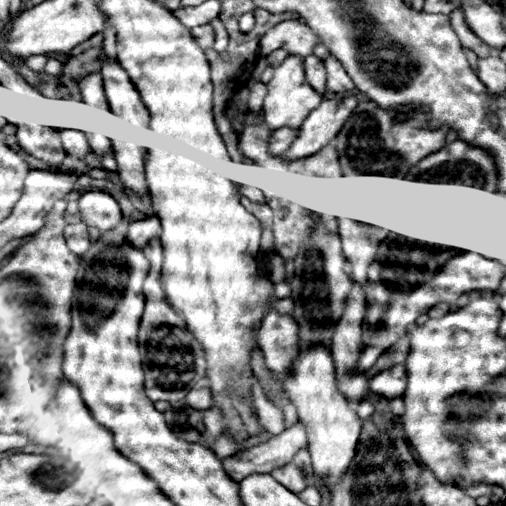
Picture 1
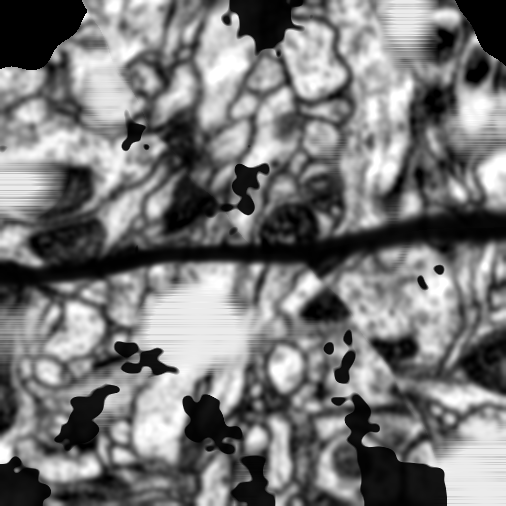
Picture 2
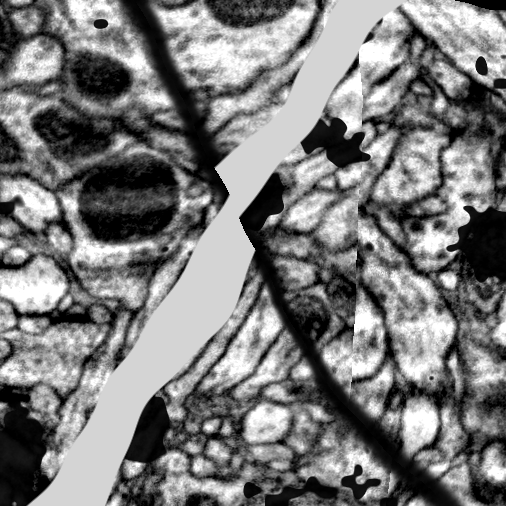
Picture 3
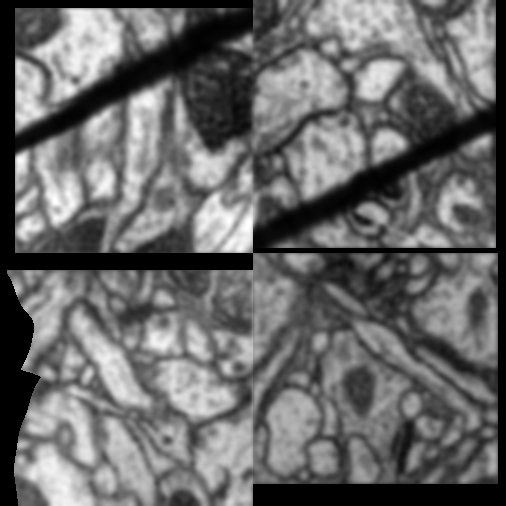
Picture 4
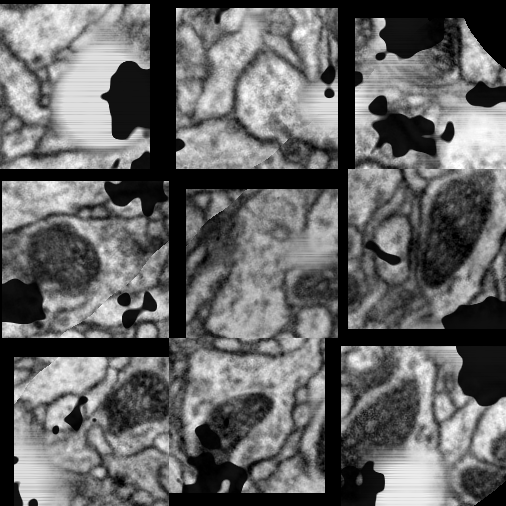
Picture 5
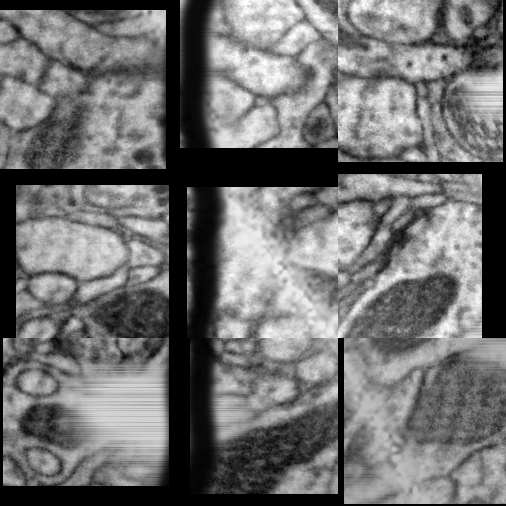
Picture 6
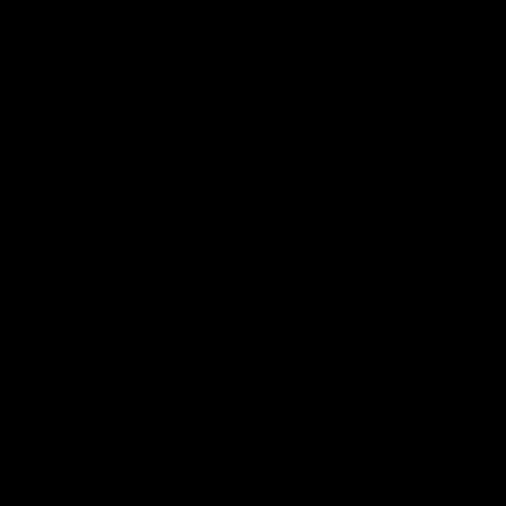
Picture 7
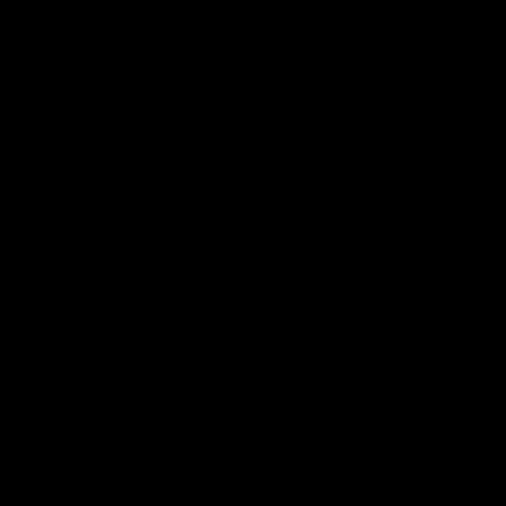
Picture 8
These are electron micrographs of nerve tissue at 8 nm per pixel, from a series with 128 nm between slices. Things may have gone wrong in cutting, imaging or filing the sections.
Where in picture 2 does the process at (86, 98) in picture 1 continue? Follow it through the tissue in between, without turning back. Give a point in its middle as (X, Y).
(217, 482)

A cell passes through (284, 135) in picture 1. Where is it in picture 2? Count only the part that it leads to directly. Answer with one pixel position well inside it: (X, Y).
(98, 292)

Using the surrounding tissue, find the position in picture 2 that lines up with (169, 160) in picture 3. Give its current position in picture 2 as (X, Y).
(144, 230)

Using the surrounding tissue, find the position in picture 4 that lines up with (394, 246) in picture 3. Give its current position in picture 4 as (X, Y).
(249, 394)

